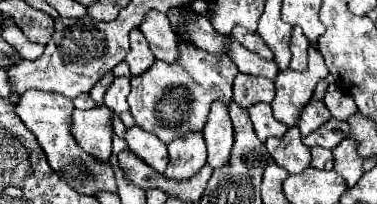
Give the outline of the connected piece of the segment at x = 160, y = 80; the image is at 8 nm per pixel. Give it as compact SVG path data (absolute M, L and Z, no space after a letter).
M180 40L178 60L174 64L156 60L144 74L130 78L130 114L134 116L136 126L158 136L164 144L190 132L202 132L212 102L220 100L226 104L232 100L232 82L236 74L236 64L228 54L210 54L186 40Z

